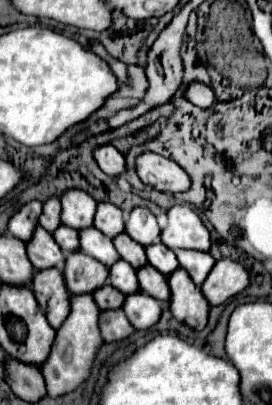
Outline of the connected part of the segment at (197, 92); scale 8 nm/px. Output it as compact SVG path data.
M190 81L190 83L182 89L182 95L184 95L190 103L194 103L194 105L198 105L198 107L210 107L212 101L214 101L212 89L210 89L206 83L202 83L202 81Z

